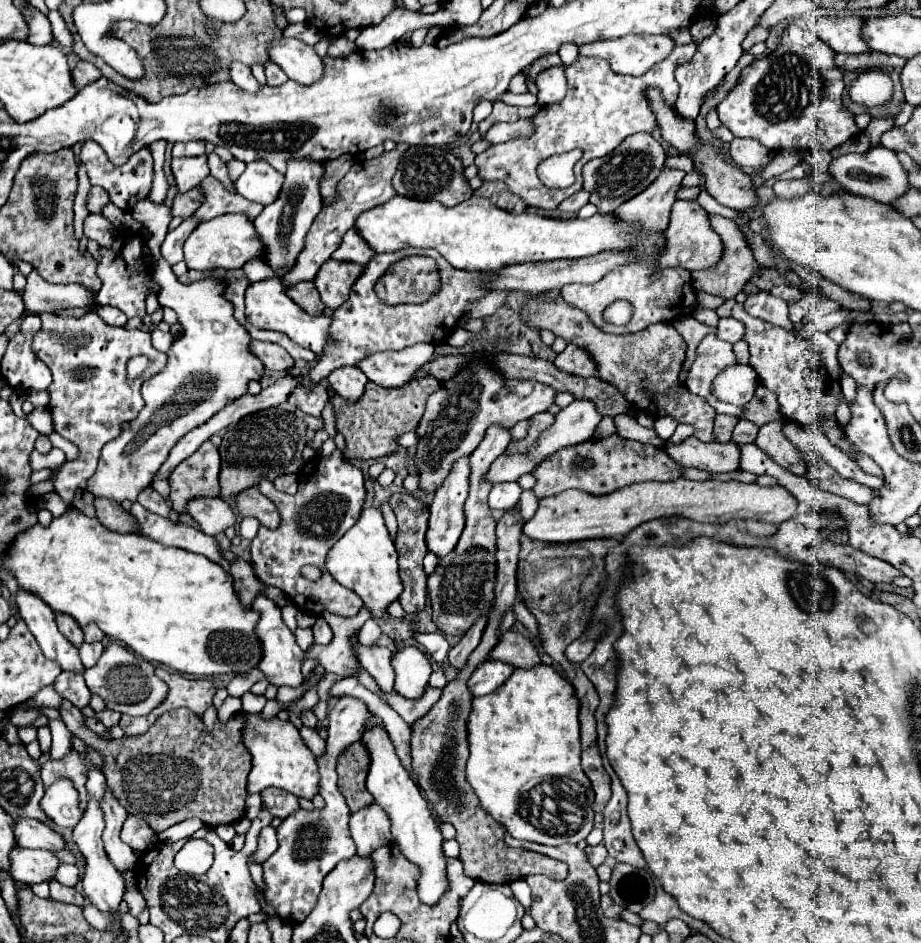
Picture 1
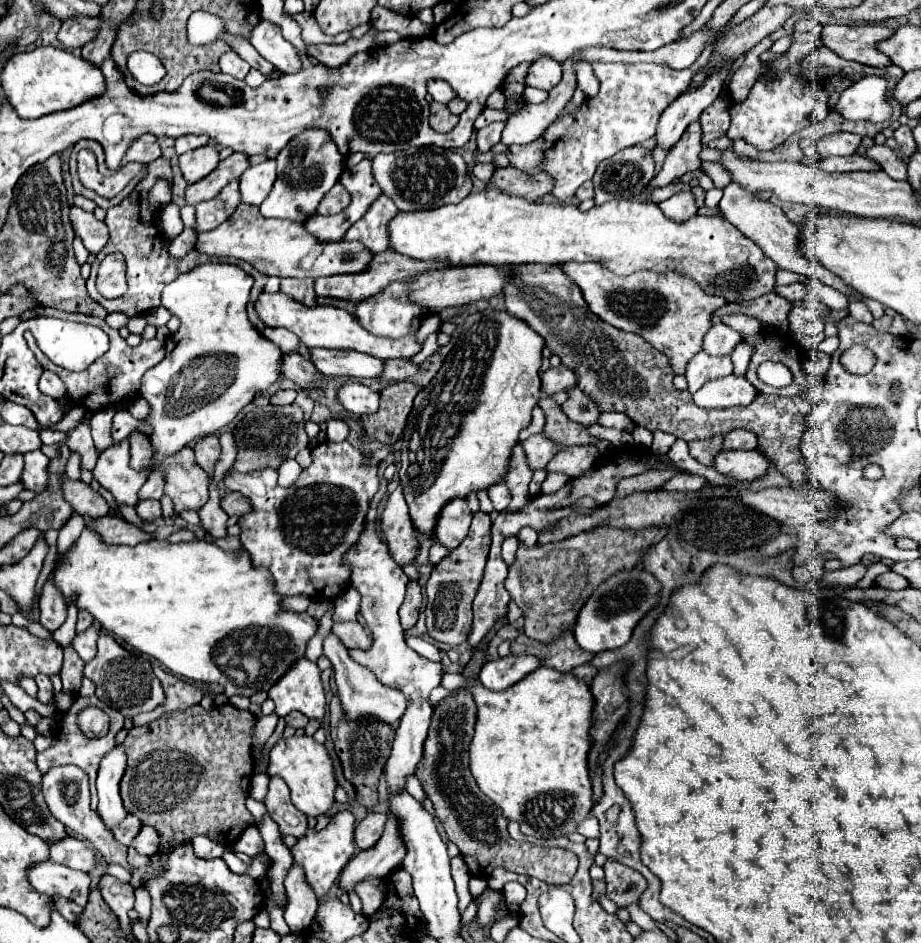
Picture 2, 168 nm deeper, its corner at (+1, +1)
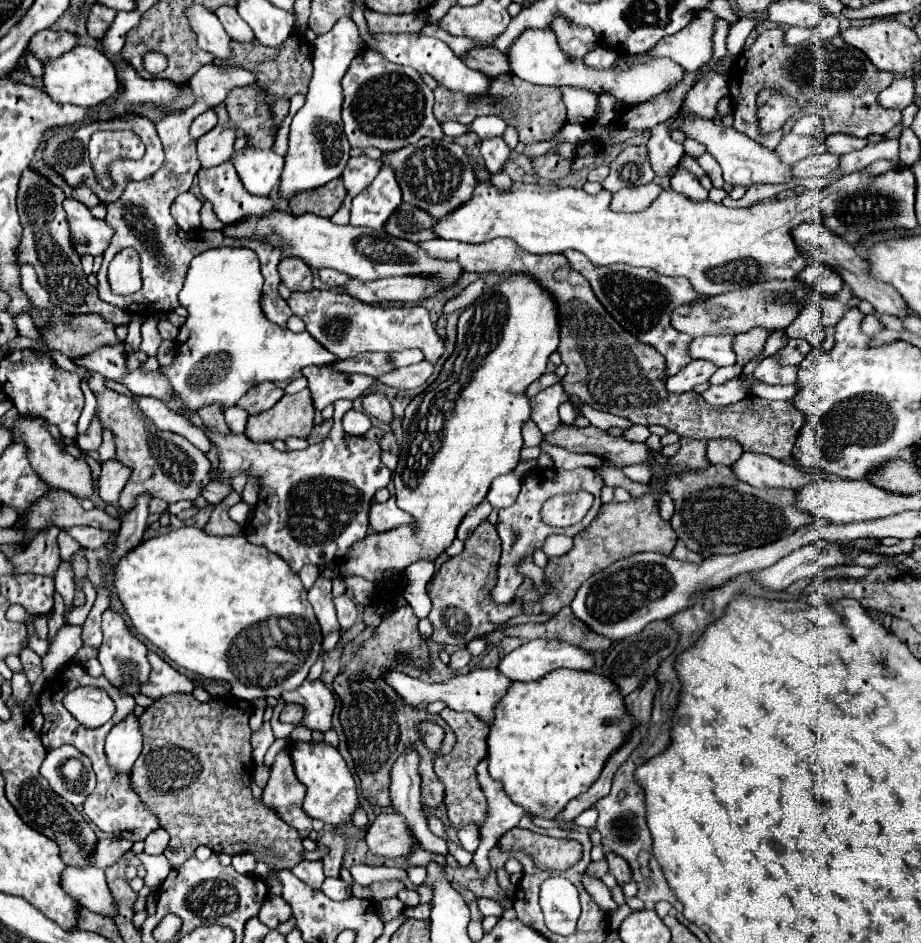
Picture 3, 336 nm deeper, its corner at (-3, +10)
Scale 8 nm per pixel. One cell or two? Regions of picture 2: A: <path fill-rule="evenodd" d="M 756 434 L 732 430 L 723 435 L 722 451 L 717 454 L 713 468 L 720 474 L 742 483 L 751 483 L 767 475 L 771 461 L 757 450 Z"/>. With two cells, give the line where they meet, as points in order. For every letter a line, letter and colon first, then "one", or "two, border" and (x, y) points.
A: two, border (756, 449), (739, 449), (722, 451)

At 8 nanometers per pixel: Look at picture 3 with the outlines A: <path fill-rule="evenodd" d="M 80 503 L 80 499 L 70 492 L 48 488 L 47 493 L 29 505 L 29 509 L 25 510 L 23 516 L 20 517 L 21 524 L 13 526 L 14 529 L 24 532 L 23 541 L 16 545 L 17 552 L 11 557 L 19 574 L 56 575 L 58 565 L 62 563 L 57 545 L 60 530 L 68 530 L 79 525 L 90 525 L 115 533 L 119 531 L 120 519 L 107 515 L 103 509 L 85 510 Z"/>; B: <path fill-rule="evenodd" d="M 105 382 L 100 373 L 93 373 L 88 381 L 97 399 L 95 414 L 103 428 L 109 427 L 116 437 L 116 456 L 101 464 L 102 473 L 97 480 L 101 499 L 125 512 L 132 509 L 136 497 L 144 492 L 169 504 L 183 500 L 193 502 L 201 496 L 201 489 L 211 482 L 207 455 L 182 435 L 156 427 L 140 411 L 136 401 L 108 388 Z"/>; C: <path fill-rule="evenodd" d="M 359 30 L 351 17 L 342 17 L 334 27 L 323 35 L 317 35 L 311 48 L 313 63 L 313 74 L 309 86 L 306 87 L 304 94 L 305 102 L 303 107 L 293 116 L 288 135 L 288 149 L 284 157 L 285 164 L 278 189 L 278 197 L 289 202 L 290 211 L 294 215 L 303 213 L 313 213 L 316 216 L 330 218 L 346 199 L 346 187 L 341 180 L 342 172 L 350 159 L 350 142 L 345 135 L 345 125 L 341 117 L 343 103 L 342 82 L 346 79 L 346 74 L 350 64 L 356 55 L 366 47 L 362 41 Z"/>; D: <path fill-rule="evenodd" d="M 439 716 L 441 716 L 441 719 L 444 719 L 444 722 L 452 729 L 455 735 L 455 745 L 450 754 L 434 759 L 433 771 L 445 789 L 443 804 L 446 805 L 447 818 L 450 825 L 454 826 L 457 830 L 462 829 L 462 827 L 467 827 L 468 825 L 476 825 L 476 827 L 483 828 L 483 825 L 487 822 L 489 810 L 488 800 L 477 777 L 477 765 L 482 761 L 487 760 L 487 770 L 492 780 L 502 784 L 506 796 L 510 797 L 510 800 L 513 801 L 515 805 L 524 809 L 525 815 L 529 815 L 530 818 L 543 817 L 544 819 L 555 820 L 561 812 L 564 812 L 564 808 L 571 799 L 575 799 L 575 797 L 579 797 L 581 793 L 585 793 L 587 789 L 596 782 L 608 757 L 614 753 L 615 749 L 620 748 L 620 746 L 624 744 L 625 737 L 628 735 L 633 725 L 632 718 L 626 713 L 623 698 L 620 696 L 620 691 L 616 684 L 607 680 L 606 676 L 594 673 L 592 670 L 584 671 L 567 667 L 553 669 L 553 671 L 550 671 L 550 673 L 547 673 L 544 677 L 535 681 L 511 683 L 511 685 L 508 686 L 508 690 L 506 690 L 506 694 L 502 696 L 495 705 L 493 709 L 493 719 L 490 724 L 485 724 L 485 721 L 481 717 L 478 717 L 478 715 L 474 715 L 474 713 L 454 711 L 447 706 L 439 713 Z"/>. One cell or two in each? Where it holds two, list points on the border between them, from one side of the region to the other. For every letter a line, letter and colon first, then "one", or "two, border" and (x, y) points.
A: two, border (59, 530), (56, 527), (47, 527), (38, 532), (28, 544), (17, 548)
B: two, border (115, 458), (132, 469), (129, 479), (119, 494), (117, 505)
C: two, border (340, 178), (333, 178), (317, 188), (302, 191), (289, 202)
D: two, border (489, 724), (485, 739), (487, 759)

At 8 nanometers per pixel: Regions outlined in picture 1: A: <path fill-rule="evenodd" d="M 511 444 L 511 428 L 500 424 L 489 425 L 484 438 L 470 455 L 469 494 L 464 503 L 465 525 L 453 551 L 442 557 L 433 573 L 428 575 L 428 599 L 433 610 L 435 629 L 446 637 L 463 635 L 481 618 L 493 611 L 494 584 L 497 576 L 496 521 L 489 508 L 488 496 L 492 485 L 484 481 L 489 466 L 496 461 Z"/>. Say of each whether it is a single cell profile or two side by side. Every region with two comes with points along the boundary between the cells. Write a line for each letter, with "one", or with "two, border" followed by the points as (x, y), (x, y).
A: one

